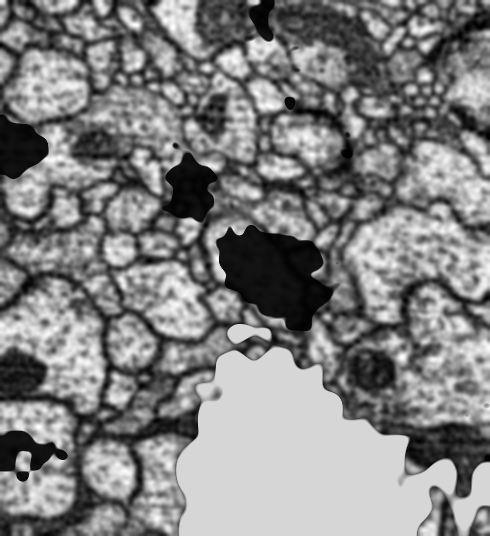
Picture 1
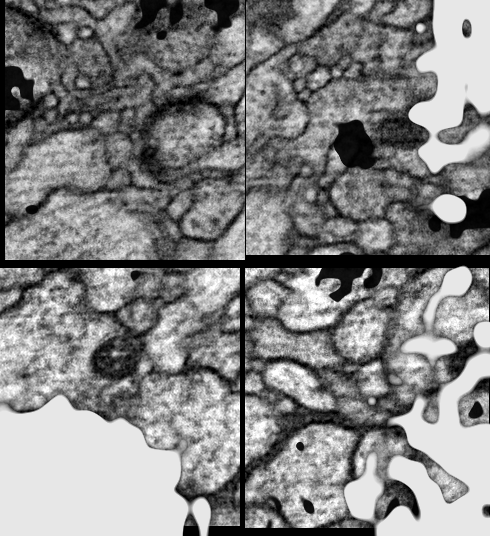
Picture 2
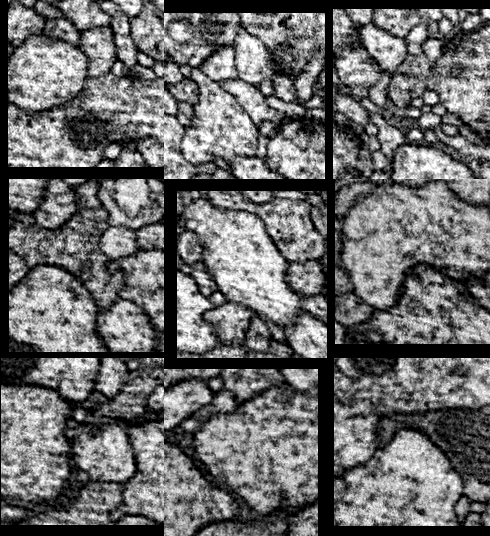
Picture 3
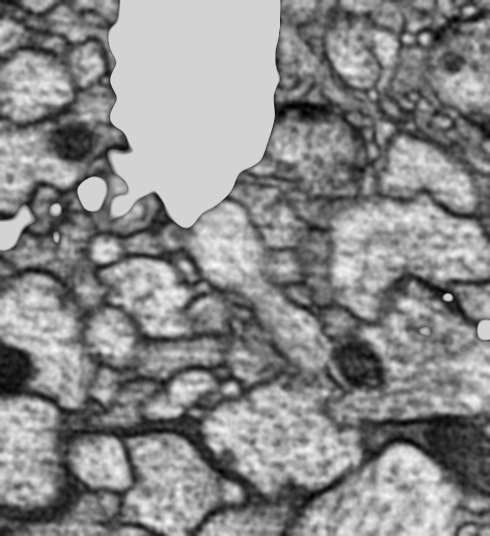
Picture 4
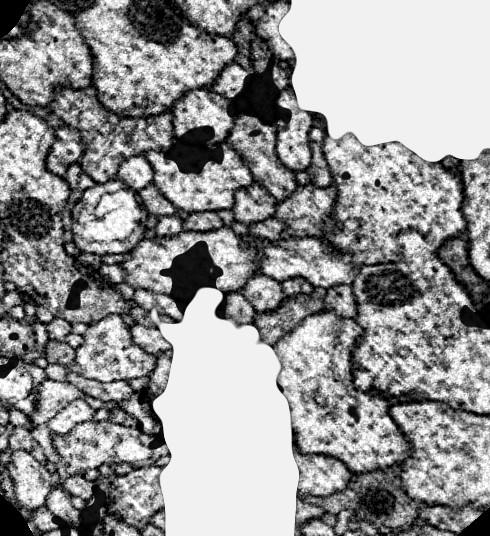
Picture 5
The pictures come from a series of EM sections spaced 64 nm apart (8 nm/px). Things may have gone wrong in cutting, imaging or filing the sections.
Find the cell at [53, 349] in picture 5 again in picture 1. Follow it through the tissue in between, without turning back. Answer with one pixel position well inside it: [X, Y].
[193, 83]

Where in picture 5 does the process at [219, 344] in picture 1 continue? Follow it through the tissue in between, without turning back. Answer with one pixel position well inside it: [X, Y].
[254, 141]

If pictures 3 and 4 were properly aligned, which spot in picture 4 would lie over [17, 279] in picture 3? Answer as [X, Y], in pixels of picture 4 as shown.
[8, 285]

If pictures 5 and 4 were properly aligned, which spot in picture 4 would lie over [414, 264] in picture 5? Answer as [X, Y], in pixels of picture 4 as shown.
[354, 399]

